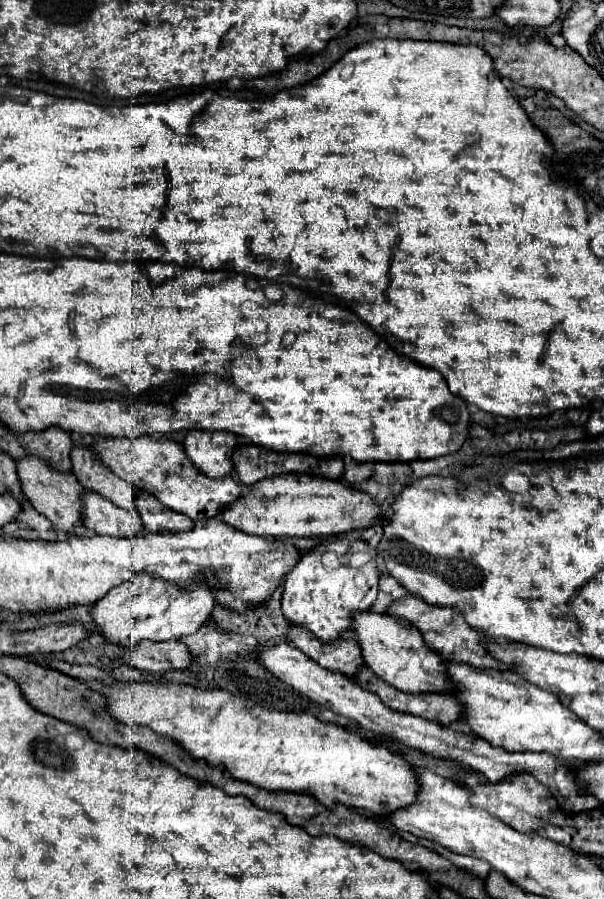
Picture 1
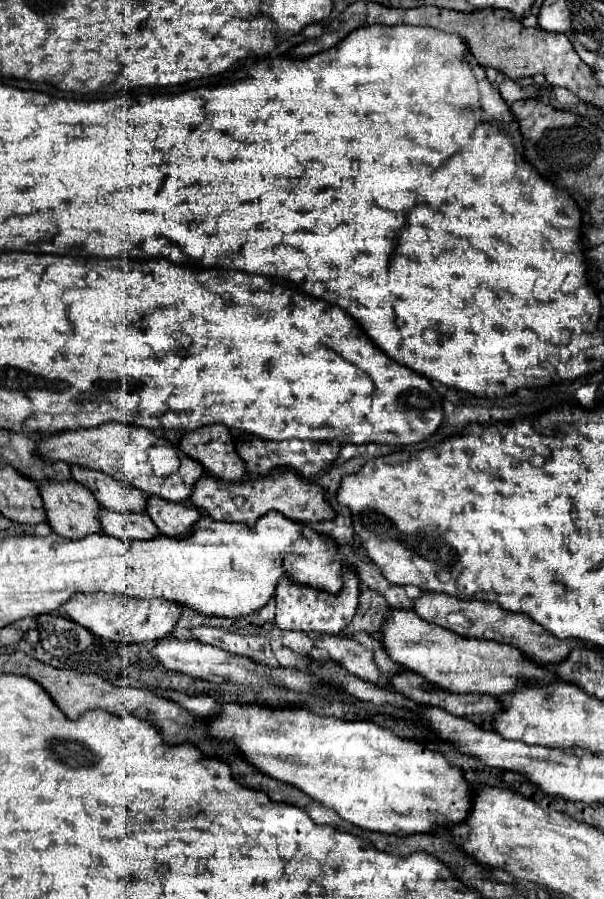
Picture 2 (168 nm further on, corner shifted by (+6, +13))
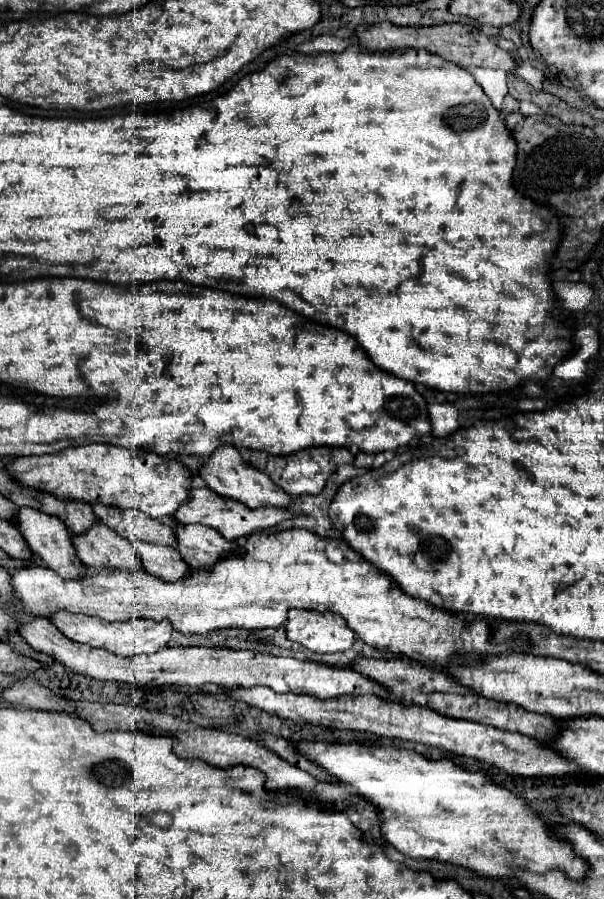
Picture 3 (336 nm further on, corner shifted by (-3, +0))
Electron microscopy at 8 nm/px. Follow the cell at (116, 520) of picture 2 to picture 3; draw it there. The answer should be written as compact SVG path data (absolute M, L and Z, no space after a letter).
M133 542L133 546L149 574L155 574L167 582L175 582L189 572L189 566L173 546L161 546L153 542Z

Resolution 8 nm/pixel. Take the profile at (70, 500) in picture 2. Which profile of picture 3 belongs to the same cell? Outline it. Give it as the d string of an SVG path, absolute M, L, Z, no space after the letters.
M97 520L83 534L73 534L71 538L79 560L87 566L143 570L133 544L101 520Z

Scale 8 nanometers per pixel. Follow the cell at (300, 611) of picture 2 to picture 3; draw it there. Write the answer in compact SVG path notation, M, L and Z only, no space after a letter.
M293 608L285 628L291 642L297 642L319 654L349 650L355 642L353 630L349 630L343 618L333 612Z

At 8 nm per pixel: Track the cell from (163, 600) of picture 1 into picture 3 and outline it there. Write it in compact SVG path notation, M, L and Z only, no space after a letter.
M61 610L59 614L55 614L55 618L51 620L67 638L89 644L93 648L103 648L107 652L125 656L125 658L133 658L137 654L153 654L161 648L165 648L171 640L173 634L173 624L167 620L127 620L127 622L107 622L101 618L93 618L93 616L85 616L85 614L71 614Z

